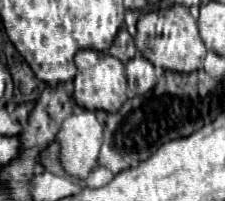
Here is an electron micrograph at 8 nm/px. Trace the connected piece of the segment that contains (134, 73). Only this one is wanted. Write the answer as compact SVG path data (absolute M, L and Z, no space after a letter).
M135 55L125 63L125 73L129 81L129 89L135 95L143 95L155 87L161 74L143 55Z

